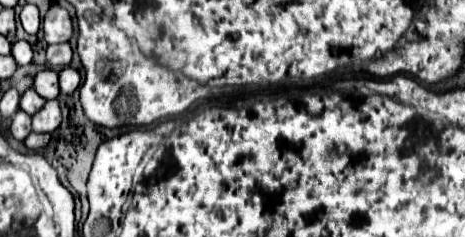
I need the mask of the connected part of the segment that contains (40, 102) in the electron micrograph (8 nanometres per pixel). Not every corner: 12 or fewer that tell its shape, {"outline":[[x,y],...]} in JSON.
{"outline":[[27,89],[21,97],[21,109],[35,115],[47,101]]}

